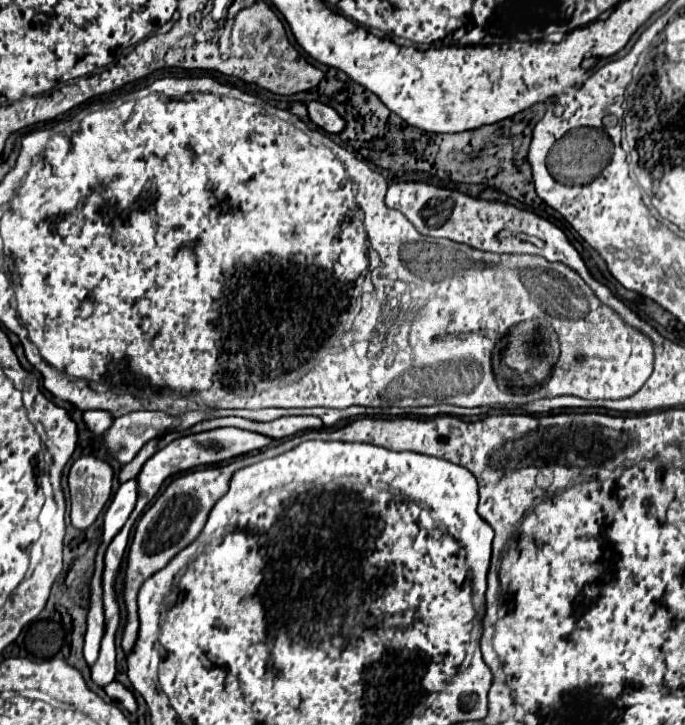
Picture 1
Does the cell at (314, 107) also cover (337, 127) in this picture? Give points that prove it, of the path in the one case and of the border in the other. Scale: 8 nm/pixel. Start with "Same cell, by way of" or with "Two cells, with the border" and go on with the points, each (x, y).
Same cell, by way of (328, 113)

